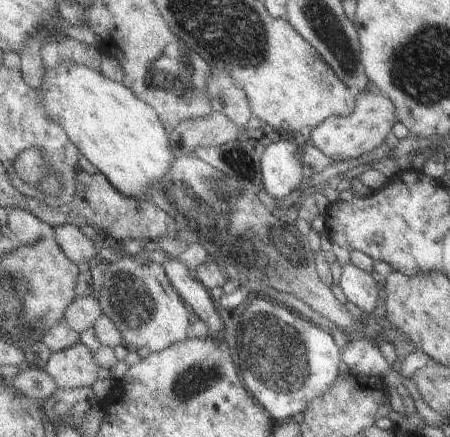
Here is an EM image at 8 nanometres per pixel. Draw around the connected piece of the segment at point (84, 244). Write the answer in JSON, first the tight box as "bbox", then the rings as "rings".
{"bbox":[56,224,100,263],"rings":[[[76,224],[60,225],[56,229],[56,238],[61,244],[62,250],[74,262],[96,263],[99,258],[100,244],[97,241],[90,240],[79,226]]]}

